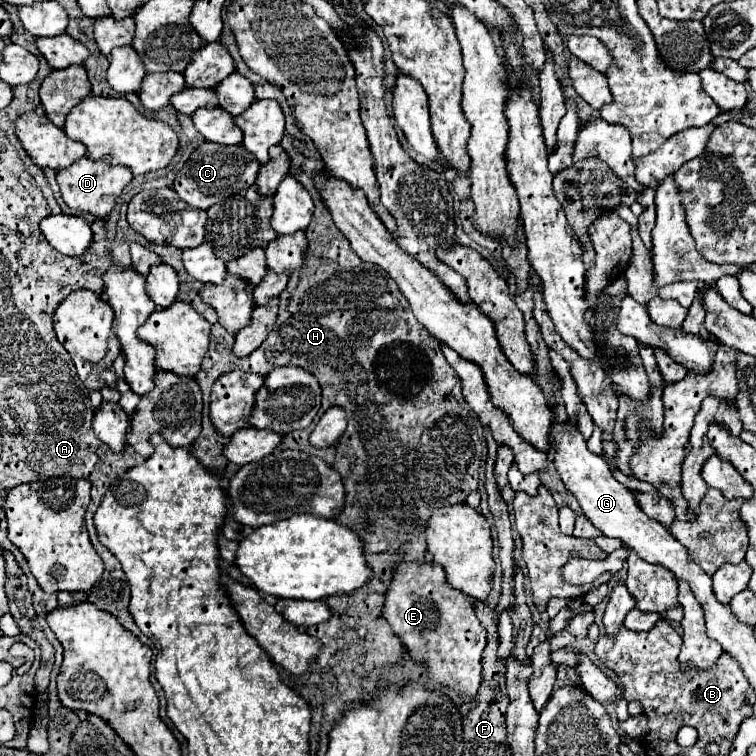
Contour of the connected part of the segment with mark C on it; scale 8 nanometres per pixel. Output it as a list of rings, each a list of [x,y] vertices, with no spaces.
[[[204,142],[192,152],[182,170],[176,174],[176,182],[172,188],[176,190],[180,200],[184,200],[188,206],[208,210],[226,196],[250,188],[258,178],[258,170],[260,170],[258,160],[242,144],[224,146],[224,144]]]

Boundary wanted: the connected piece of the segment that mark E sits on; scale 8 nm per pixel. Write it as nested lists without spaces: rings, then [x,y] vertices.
[[[434,562],[424,564],[400,564],[398,574],[392,580],[392,586],[386,592],[384,602],[384,618],[390,622],[394,634],[400,638],[408,654],[428,672],[432,680],[442,686],[452,688],[464,702],[470,702],[474,694],[478,694],[482,684],[482,652],[486,648],[486,630],[480,626],[472,598],[450,588],[446,584],[446,574],[442,566]]]

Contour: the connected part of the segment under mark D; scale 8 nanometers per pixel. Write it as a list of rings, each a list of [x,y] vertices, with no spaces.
[[[82,158],[82,160],[74,162],[72,166],[60,170],[56,180],[58,180],[62,198],[68,204],[68,208],[76,208],[82,212],[90,212],[98,218],[106,218],[112,212],[116,198],[120,196],[124,186],[130,184],[132,178],[134,176],[130,174],[130,170],[126,170],[126,166],[112,166],[110,158],[102,158],[102,160]]]

